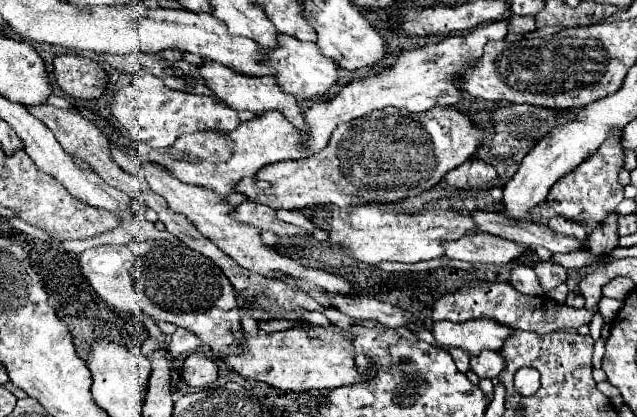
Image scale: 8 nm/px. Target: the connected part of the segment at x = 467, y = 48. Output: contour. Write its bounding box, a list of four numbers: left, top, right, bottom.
[157,19,507,195]

